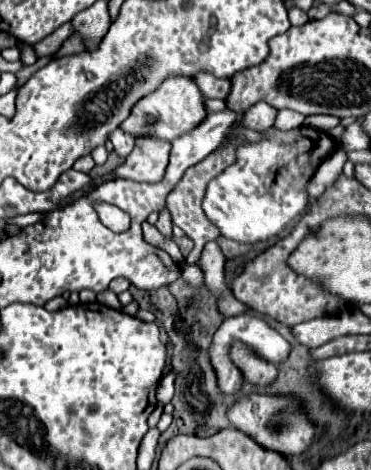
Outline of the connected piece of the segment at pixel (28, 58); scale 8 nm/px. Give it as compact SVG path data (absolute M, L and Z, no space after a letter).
M19 41L17 47L21 49L21 63L23 65L33 65L37 61L37 53L33 53L33 45Z

